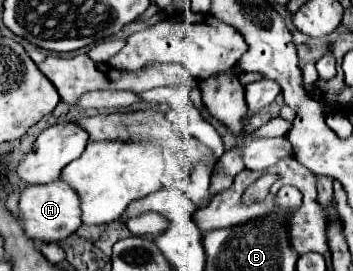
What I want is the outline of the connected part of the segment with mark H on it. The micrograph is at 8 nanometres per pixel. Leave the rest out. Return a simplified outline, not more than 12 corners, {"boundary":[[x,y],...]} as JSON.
{"boundary":[[62,179],[20,195],[24,233],[60,241],[80,225],[80,195]]}

